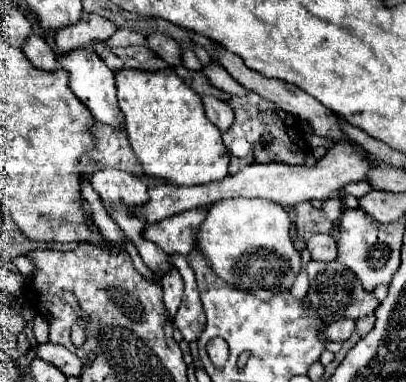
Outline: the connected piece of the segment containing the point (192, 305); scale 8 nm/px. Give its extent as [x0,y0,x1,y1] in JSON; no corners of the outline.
[173,257,205,341]

